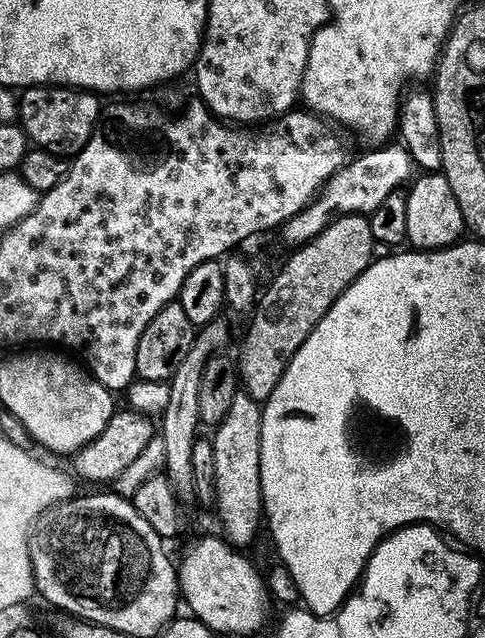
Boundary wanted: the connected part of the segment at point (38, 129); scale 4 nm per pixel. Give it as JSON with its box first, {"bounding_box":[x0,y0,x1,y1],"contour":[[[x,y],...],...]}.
{"bounding_box":[19,86,103,160],"contour":[[[27,86],[20,91],[19,97],[19,121],[30,143],[38,150],[46,150],[66,160],[76,156],[87,144],[103,109],[102,99],[94,91],[71,86]]]}

